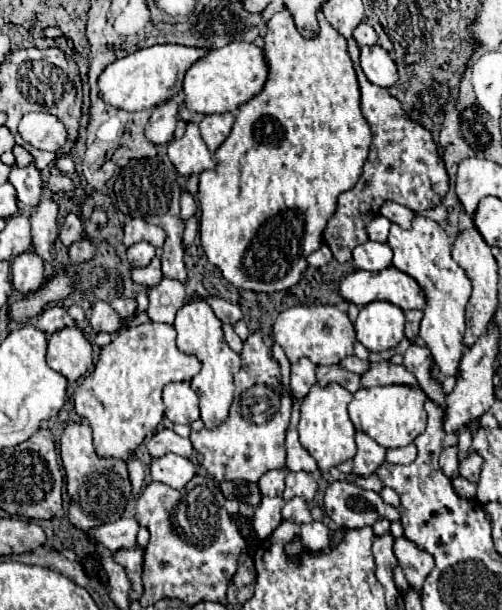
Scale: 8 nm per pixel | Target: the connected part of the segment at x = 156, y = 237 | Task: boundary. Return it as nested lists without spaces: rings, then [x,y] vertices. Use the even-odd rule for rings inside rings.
[[[140,217],[128,219],[128,223],[124,225],[124,245],[126,247],[130,247],[130,245],[134,245],[138,241],[148,241],[154,247],[162,247],[164,239],[166,239],[164,229],[160,229],[156,225],[150,225]]]

